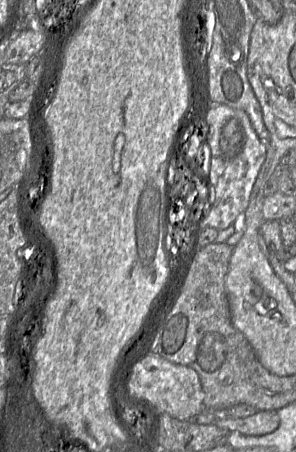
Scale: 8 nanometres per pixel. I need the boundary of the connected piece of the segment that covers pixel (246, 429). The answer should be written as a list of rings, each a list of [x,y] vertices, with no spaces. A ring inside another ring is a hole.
[[[258,410],[246,418],[232,418],[225,414],[217,414],[213,424],[229,432],[245,435],[264,435],[275,431],[279,426],[277,411]]]

